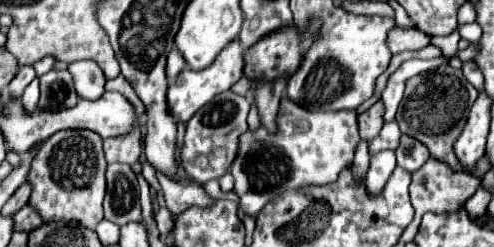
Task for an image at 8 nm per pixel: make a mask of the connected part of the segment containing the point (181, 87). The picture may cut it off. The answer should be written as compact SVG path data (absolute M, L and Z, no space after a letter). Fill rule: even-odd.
M238 39L230 41L230 43L222 49L222 53L218 53L216 61L214 61L210 67L206 67L206 69L202 69L202 71L184 69L184 71L178 75L176 83L170 85L170 89L168 89L170 111L172 111L174 119L186 123L186 121L188 121L202 105L206 105L212 97L216 97L216 95L222 93L222 91L228 91L228 89L242 77L242 71L244 71L244 49L242 49L242 45L240 45Z

